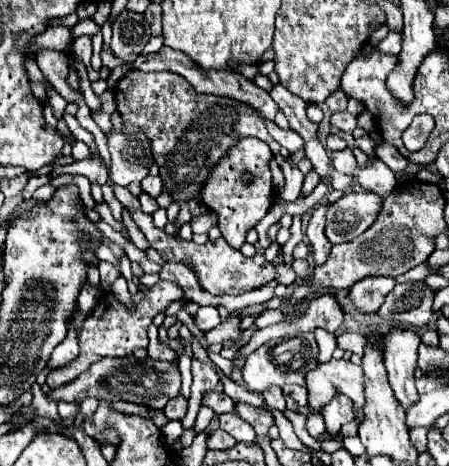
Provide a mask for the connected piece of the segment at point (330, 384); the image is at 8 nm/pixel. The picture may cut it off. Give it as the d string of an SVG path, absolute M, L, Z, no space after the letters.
M329 360L325 364L317 364L315 370L307 372L305 384L309 392L309 408L325 406L335 394L345 394L353 400L355 416L363 408L363 370L349 360Z

